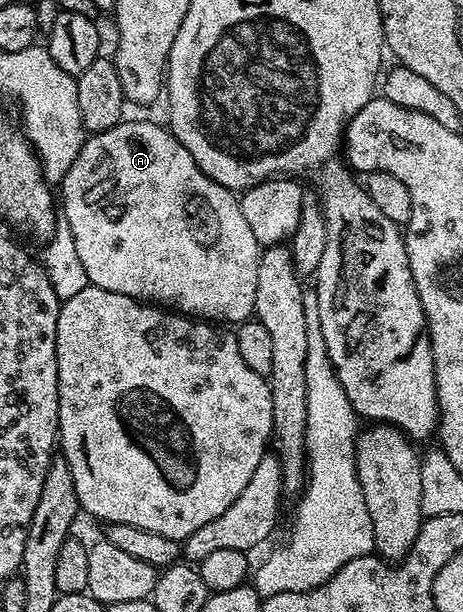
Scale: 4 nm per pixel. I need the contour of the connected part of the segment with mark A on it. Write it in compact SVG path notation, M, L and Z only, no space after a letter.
M134 119L116 124L107 131L93 132L87 138L86 144L76 153L76 161L68 169L60 184L60 211L66 214L64 225L72 229L72 237L76 241L76 253L84 264L84 273L88 273L90 286L108 289L108 293L120 293L124 297L141 299L151 305L193 317L199 321L209 321L214 325L237 325L246 322L254 315L254 302L256 301L256 273L258 272L258 257L260 244L256 237L252 237L252 229L242 212L242 204L235 192L229 191L224 185L212 181L192 161L192 153L180 145L176 136L170 134L165 126L158 123L149 123L146 119Z

